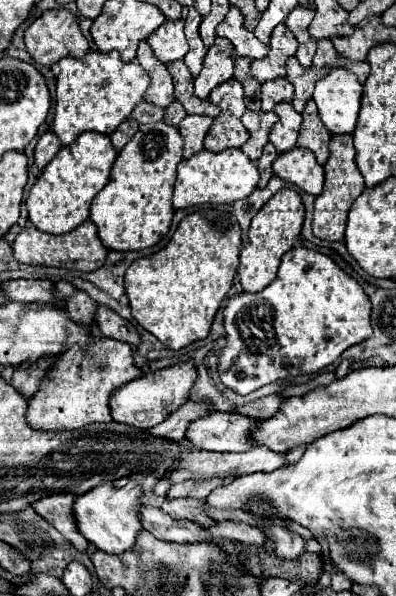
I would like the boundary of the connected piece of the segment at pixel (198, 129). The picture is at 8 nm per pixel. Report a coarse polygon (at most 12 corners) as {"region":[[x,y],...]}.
{"region":[[187,115],[179,123],[183,159],[203,149],[213,119]]}

